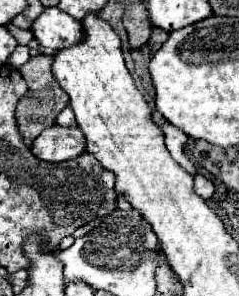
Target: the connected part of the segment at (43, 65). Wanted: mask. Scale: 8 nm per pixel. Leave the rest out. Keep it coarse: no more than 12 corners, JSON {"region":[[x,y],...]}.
{"region":[[52,55],[18,71],[28,83],[16,121],[24,143],[56,123],[68,95],[52,77]]}

